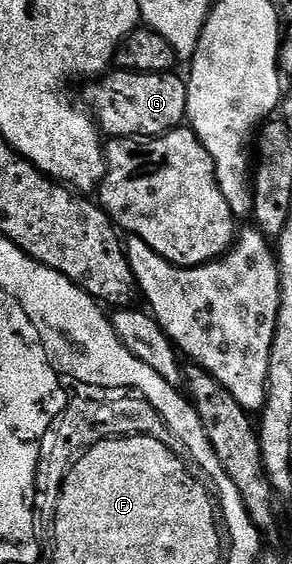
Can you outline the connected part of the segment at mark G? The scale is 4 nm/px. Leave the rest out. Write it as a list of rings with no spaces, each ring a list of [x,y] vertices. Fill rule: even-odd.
[[[112,69],[92,91],[91,114],[108,137],[151,137],[174,131],[188,114],[188,84],[176,73],[146,75],[139,71]]]

